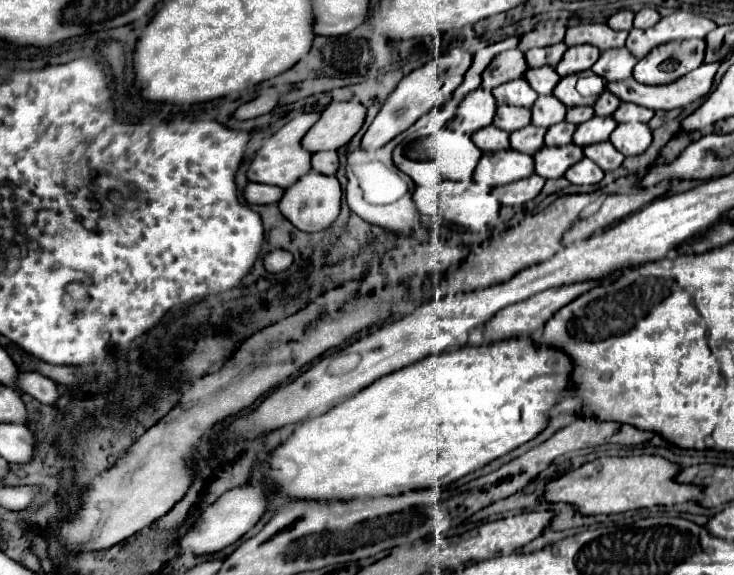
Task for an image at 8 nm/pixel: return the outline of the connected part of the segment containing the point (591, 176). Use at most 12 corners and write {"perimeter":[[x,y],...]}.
{"perimeter":[[590,158],[570,166],[572,184],[598,184],[604,172]]}

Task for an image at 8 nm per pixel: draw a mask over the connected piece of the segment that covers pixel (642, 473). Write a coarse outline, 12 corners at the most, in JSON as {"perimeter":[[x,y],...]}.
{"perimeter":[[606,456],[550,482],[544,500],[584,514],[698,500],[680,466]]}

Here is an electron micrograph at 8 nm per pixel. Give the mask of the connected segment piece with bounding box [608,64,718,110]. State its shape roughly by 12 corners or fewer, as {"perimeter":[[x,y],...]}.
{"perimeter":[[702,64],[668,86],[628,78],[608,84],[624,102],[674,110],[710,92],[718,64]]}

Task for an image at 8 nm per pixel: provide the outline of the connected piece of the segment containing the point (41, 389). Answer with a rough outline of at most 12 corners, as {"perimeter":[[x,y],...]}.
{"perimeter":[[20,372],[20,392],[56,404],[56,382],[38,372]]}

